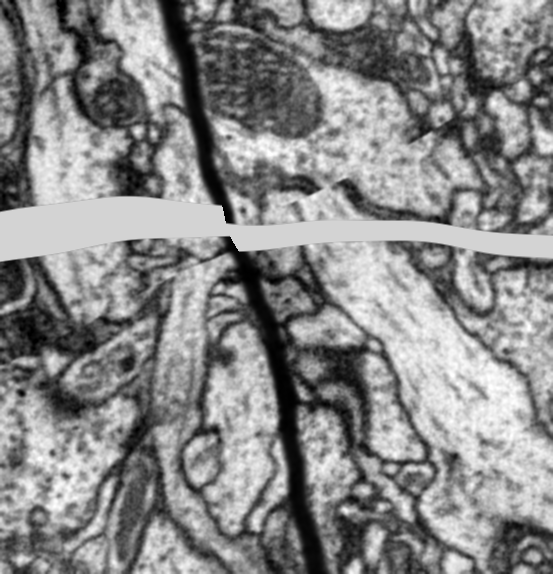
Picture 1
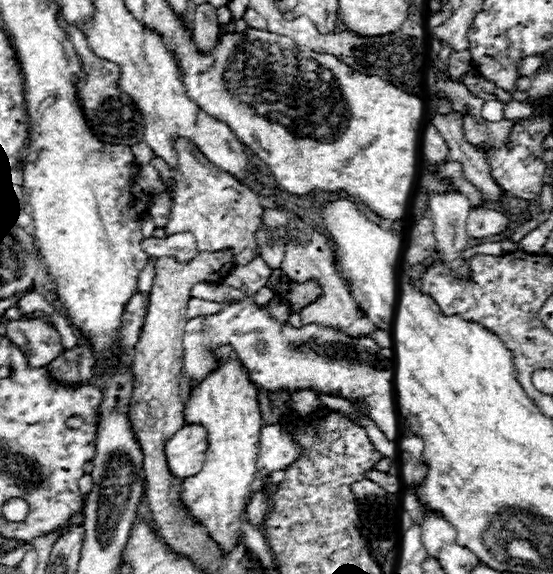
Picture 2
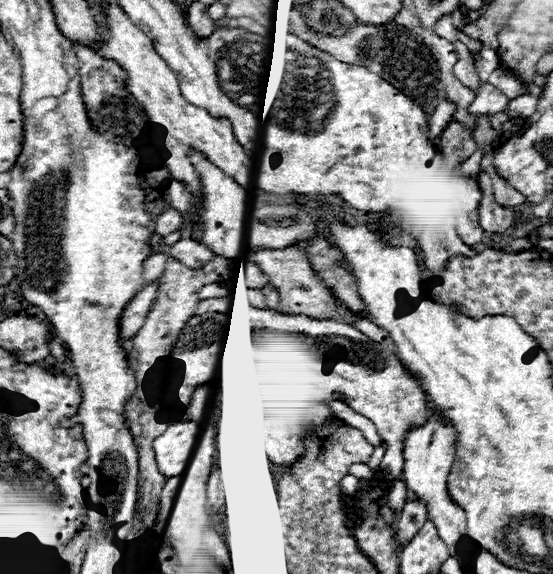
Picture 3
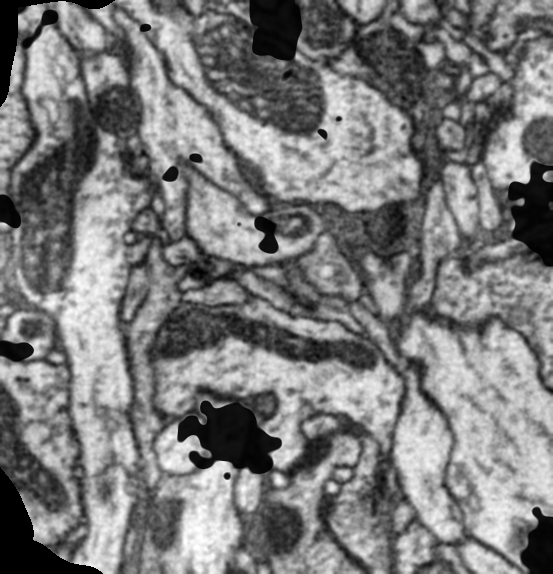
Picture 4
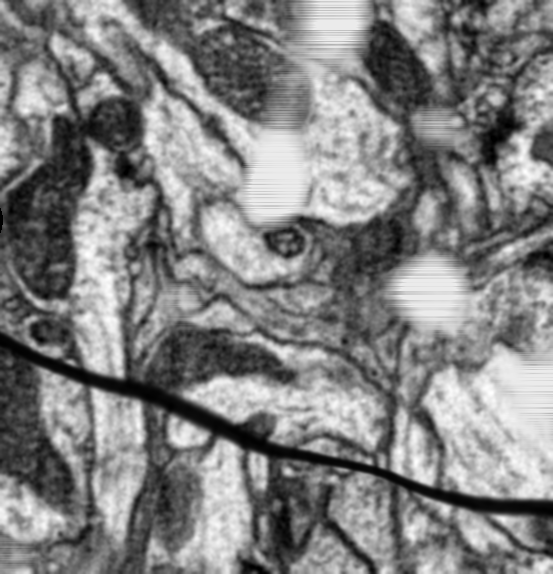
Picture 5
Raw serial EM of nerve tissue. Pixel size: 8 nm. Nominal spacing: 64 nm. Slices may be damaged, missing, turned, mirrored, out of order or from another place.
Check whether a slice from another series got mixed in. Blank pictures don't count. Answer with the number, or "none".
none

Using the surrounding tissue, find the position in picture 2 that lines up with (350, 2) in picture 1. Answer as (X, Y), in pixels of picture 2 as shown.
(383, 15)

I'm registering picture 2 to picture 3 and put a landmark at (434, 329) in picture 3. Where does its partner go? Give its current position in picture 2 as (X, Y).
(407, 330)

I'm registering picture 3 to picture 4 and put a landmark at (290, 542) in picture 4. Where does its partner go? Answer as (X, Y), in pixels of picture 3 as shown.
(310, 533)

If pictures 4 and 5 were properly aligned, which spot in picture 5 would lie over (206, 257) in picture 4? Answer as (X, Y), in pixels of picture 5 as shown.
(208, 273)

